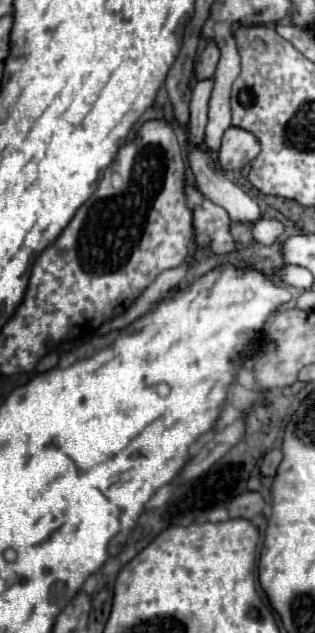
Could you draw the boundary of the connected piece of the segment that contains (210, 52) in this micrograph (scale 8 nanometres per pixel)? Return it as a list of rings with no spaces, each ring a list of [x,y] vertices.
[[[213,38],[207,40],[201,56],[199,56],[199,62],[197,62],[197,78],[211,78],[215,74],[215,66],[219,62],[219,46]]]

